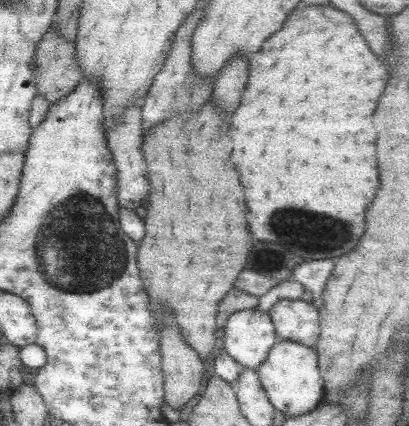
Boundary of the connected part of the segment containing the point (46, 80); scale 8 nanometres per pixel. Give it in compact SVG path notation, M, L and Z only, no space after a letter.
M47 31L41 41L37 41L33 63L37 95L45 97L49 107L67 97L81 83L81 69L75 61L75 45L63 41L63 37L55 31Z

